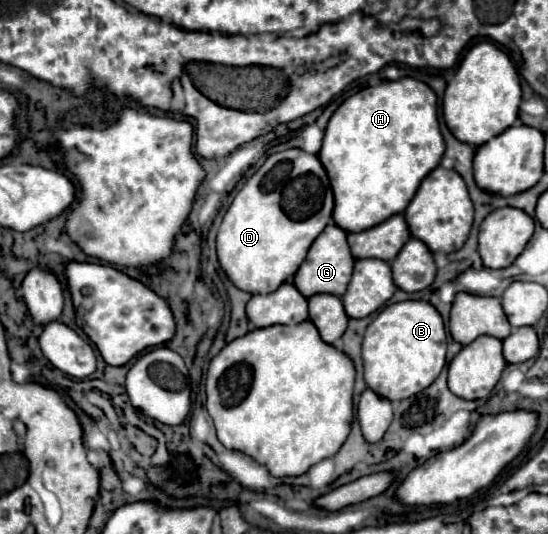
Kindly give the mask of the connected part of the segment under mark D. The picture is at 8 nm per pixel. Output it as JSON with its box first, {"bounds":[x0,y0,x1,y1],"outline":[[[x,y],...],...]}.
{"bounds":[216,149,334,295],"outline":[[[302,149],[274,153],[246,181],[228,207],[216,237],[218,261],[228,279],[246,293],[266,295],[290,281],[310,245],[330,223],[334,197],[316,155]]]}

